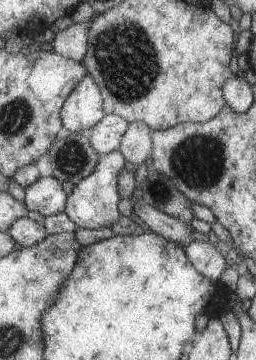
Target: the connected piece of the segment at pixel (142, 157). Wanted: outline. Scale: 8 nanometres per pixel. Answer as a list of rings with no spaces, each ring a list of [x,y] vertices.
[[[141,120],[130,122],[120,139],[119,151],[124,160],[136,167],[147,162],[151,153],[151,130]]]

